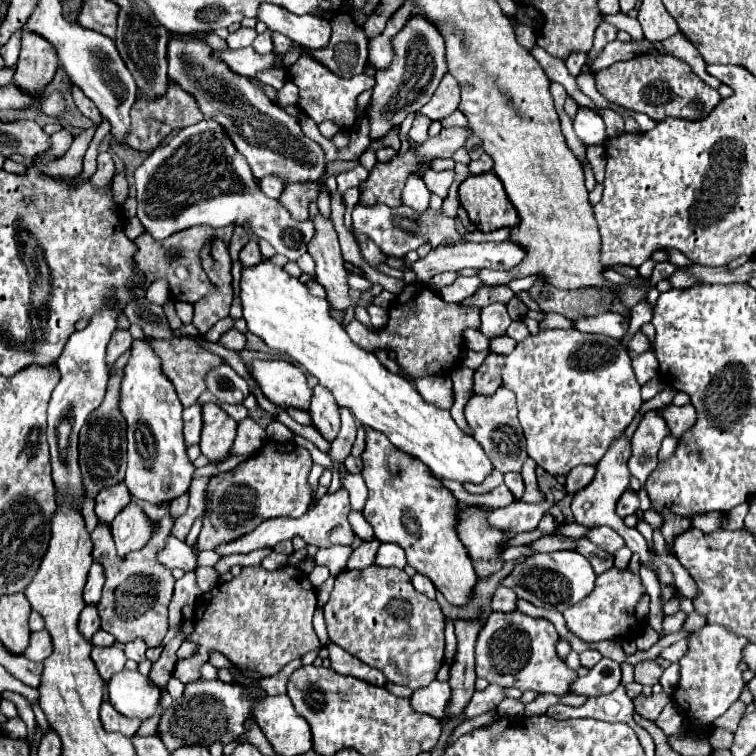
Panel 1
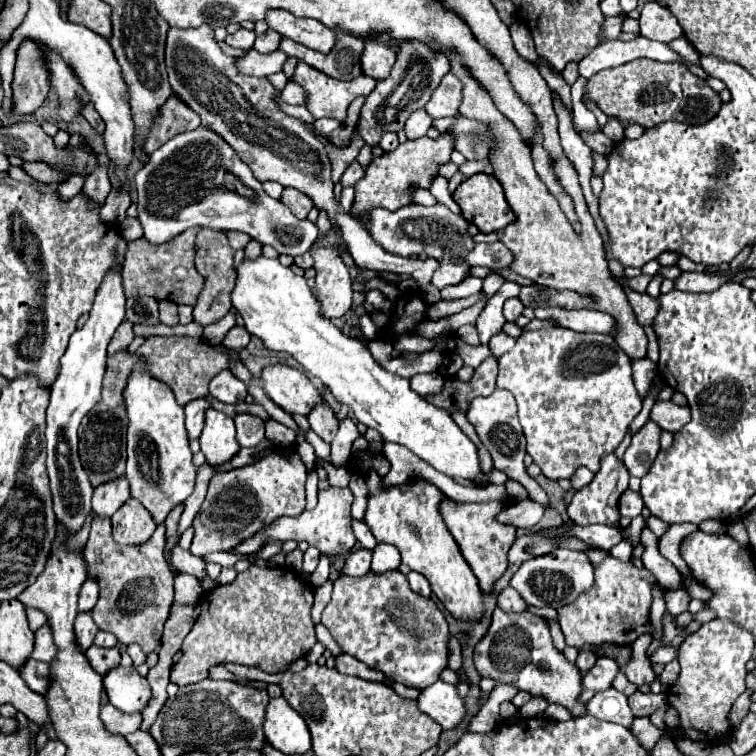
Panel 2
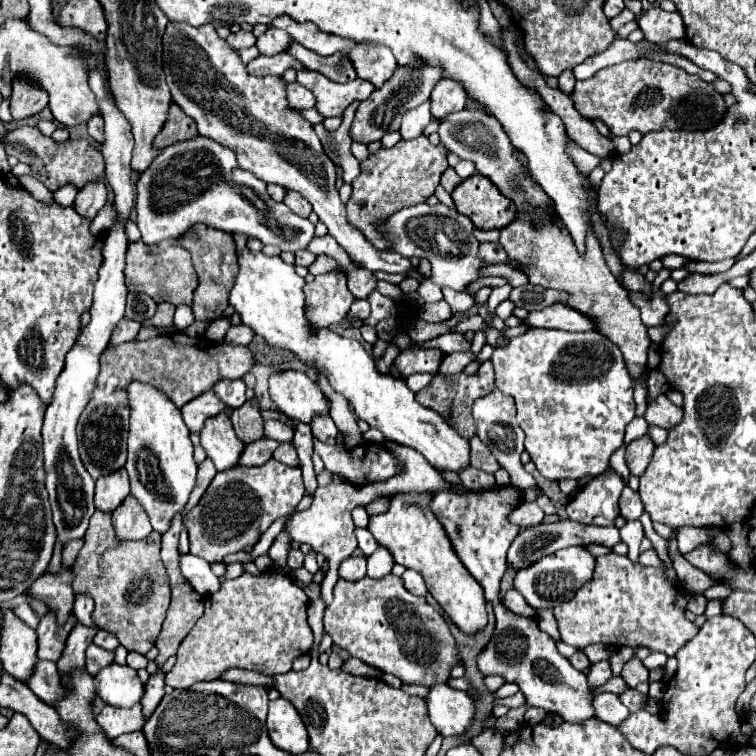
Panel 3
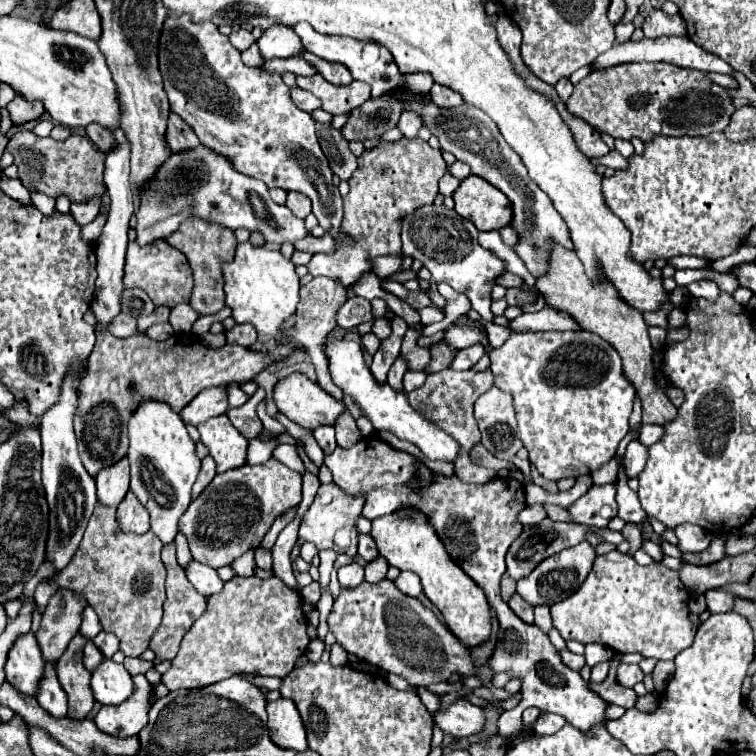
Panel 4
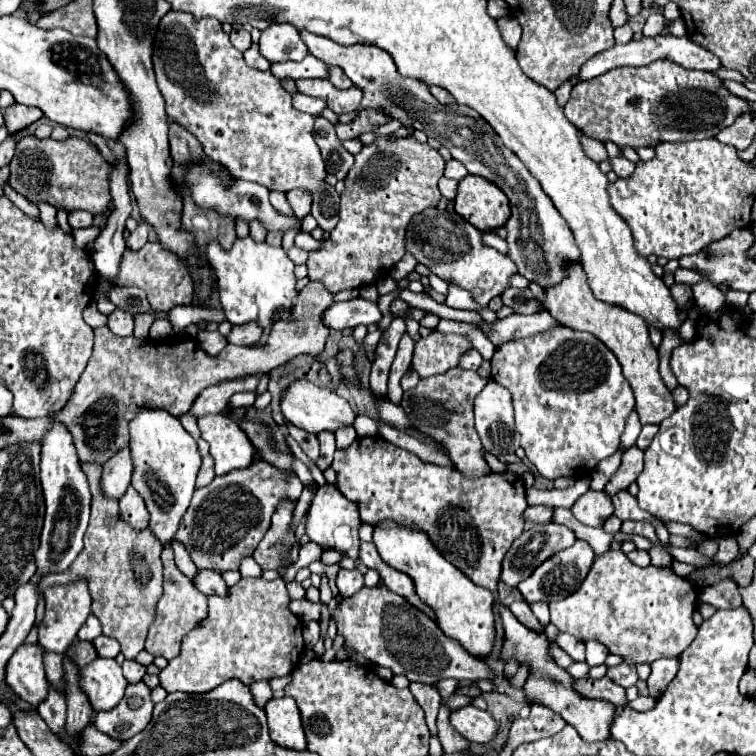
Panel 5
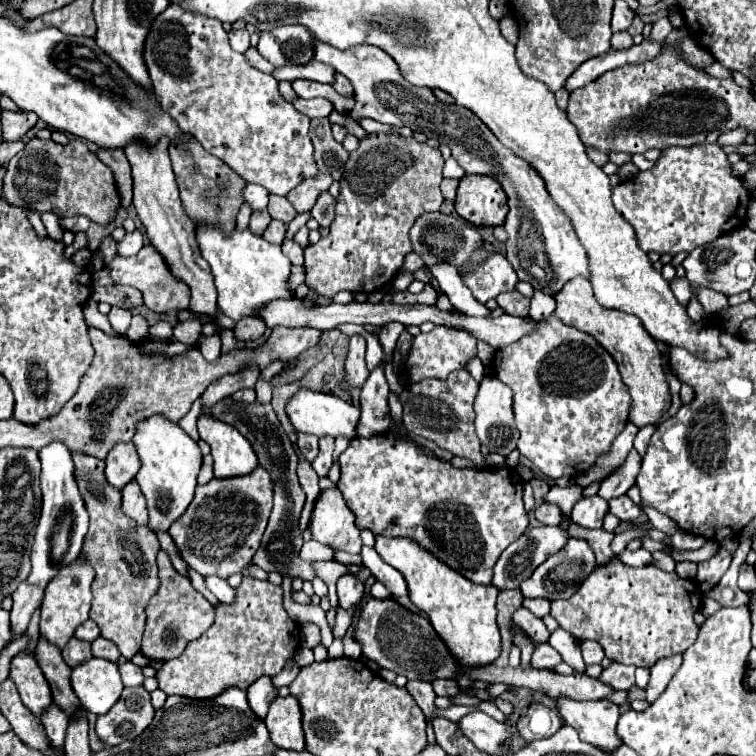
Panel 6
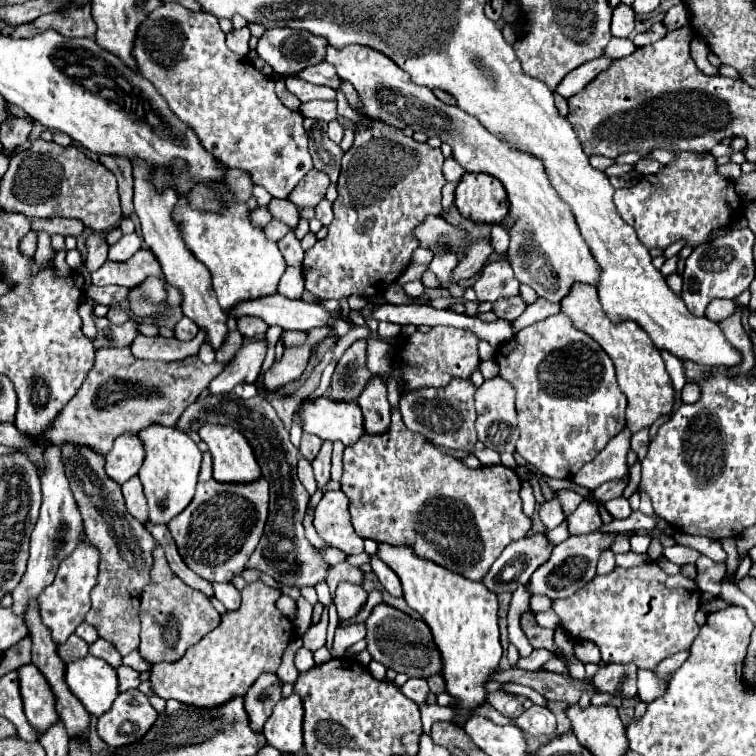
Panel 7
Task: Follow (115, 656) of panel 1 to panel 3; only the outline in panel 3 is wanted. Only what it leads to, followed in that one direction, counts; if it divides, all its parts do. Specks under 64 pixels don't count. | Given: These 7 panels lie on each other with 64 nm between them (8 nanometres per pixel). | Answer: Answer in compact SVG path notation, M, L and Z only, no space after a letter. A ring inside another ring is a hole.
M90 644L86 648L86 670L92 676L96 676L100 672L100 668L104 668L104 666L108 666L112 662L114 662L114 654L112 652L104 652L96 644Z

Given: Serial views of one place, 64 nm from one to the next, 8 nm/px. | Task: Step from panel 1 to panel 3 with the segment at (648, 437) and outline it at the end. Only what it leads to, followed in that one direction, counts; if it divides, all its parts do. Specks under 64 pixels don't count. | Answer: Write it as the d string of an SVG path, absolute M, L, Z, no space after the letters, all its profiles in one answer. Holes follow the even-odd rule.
M642 436L626 446L626 464L632 476L640 476L644 472L644 468L650 464L652 450L654 450L654 442L648 436Z

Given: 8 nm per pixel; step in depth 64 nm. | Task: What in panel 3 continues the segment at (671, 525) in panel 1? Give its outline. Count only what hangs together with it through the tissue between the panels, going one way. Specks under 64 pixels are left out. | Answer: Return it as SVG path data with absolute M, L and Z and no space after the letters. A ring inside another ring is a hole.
M677 538L668 540L668 552L674 560L674 570L676 570L676 576L682 584L682 588L688 592L688 594L702 594L704 590L708 590L710 586L714 586L714 578L710 578L706 572L698 570L696 566L690 566L686 558L682 558L682 554L678 554Z

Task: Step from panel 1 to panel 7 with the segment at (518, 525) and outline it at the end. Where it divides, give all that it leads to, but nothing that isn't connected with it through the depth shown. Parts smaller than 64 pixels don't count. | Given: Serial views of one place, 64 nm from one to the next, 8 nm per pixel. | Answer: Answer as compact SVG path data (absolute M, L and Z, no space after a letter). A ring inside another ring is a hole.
M550 500L550 502L544 502L544 504L540 506L540 518L542 518L544 526L546 526L548 530L552 530L552 528L560 526L566 516L564 516L562 504L560 504L558 500Z

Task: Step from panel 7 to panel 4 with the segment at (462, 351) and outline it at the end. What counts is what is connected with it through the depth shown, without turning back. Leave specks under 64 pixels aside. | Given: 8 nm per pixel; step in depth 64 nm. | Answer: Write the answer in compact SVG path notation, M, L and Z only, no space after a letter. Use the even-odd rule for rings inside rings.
M442 338L438 342L432 342L428 346L428 350L430 350L432 358L430 358L430 364L424 368L426 374L434 374L434 372L440 372L444 368L450 368L450 364L452 364L452 360L456 356L456 350L448 344L446 338Z

